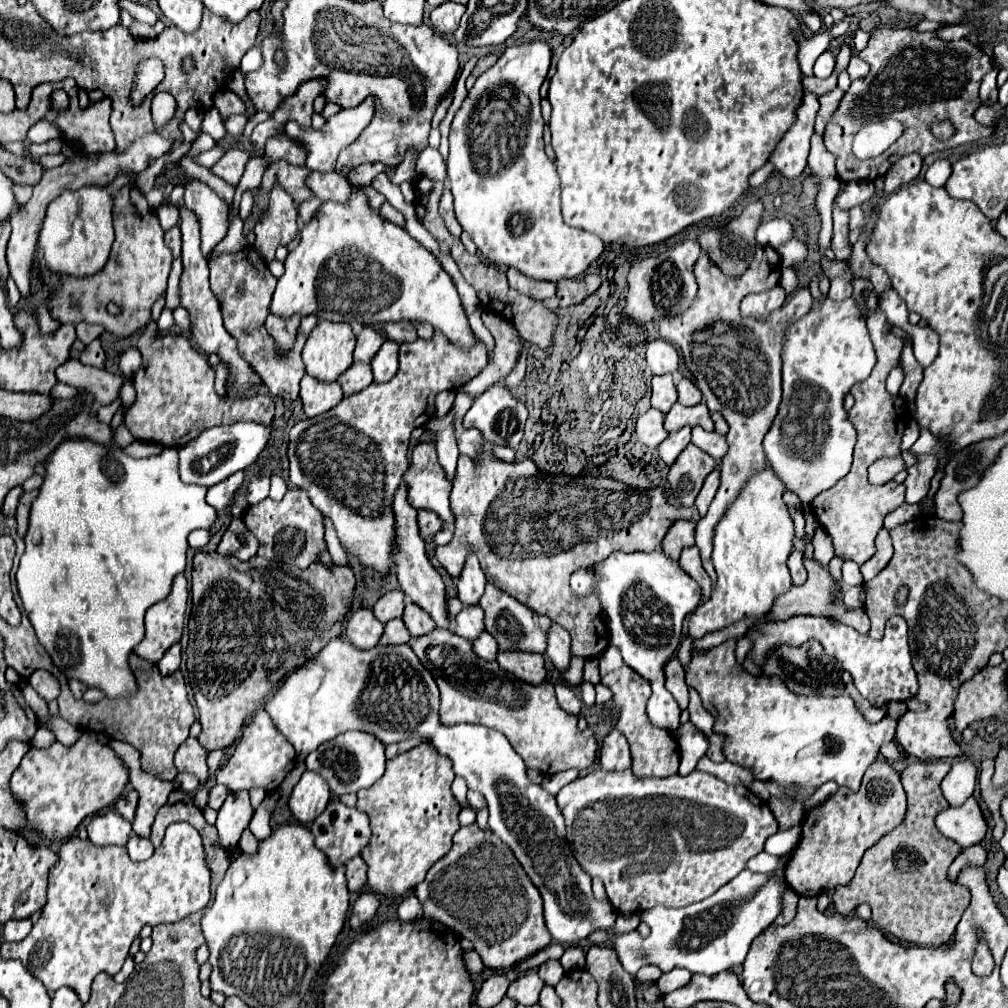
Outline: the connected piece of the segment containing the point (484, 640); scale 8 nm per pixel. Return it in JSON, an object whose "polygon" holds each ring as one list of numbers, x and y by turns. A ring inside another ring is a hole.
{"polygon":[[483,632,475,642,473,642,473,652,483,658,483,660,495,660,499,648,495,644,495,638,489,632]]}

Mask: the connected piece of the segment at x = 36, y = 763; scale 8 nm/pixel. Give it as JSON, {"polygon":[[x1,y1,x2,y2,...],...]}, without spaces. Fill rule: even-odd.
{"polygon":[[83,732,69,748,59,742,49,748,29,748,17,774,11,778,11,792,23,804,27,826,51,842,61,842,73,834,83,818,97,814,111,802,119,800,127,782,129,776,125,762,109,746,101,744,97,734]]}

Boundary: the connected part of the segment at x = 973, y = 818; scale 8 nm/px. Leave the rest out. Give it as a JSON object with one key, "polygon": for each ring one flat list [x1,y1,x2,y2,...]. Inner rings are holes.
{"polygon":[[969,798,959,808,943,810,937,816,937,828,943,836,955,840,961,846,979,844,987,832,987,824,975,798]]}

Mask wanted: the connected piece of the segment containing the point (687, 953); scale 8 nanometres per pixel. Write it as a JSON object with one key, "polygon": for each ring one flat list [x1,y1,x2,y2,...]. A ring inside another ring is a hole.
{"polygon":[[797,844,791,852,779,858,779,868,771,874,743,870,739,876,719,888,719,892,701,902,675,910,653,910,649,938,641,938,637,932,613,936,611,946,617,950,623,968,629,974,637,974,637,970,645,964,657,964,663,972,681,966,691,974,713,976,733,968,735,964,743,964,753,938,759,936,759,932,763,932,783,912,783,894,787,892,785,868,795,848]]}

